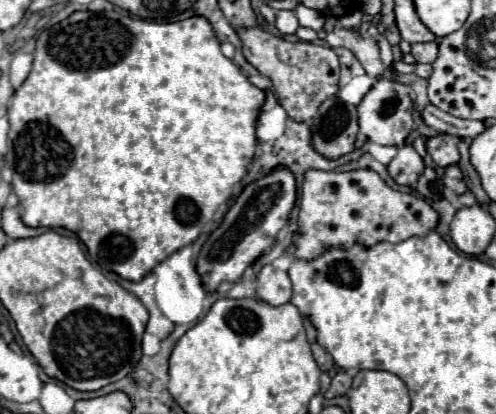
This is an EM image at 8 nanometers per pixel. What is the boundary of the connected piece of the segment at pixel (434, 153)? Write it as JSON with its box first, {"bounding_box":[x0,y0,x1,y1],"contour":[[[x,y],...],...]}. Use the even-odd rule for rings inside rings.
{"bounding_box":[426,135,460,169],"contour":[[[438,135],[432,139],[426,139],[426,149],[428,149],[432,161],[442,169],[446,169],[450,165],[460,165],[458,139],[452,135]]]}

